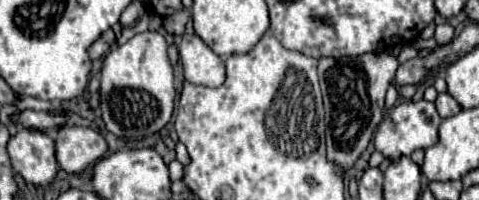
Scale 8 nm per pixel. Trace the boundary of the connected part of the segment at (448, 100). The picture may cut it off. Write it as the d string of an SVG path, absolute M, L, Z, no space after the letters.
M440 93L438 99L436 99L436 109L438 109L438 115L440 115L442 119L446 119L446 117L456 115L462 107L452 99L450 93Z

